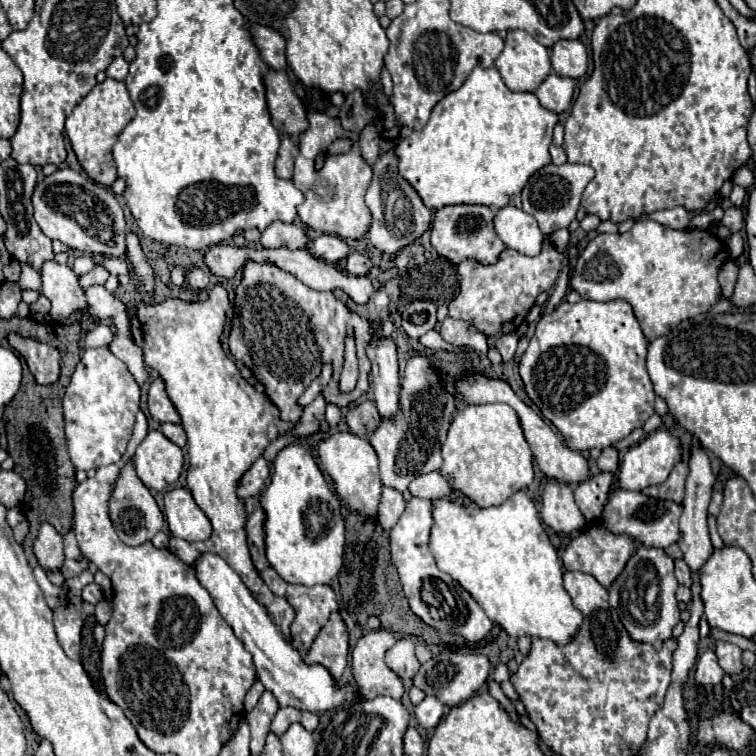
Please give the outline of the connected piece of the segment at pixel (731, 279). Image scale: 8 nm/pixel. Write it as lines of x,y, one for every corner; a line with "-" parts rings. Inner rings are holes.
726,260
724,268
720,268
720,276
718,276
718,280
720,280
720,300
732,296
736,278
738,278
738,266
736,266
736,262
734,260

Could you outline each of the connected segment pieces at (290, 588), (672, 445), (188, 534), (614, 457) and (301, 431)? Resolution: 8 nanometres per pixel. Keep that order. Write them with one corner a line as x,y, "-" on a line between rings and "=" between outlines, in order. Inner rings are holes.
266,568
264,572
260,572
260,576
262,576
262,580
268,584
268,588
270,588
276,596
286,598
288,604
294,608
296,618
294,618
294,622
292,622
292,626
290,626
290,632
292,632
290,644
292,644
298,652
302,652
302,654
308,652
308,648
310,648
310,644
314,642
314,638
316,638
316,634
320,632
320,628
328,622
328,616
330,616
334,610
338,610
338,602
336,602
334,590
332,590
328,584
318,584
318,586
312,586
312,588
308,588
308,586
298,586
298,584
288,584
288,582
284,582
284,580
274,572
274,568
=
656,430
624,454
622,464
620,464
620,472
618,472
618,484
622,490
638,490
638,492
648,486
662,484
668,478
674,464
682,458
684,458
684,448
678,442
678,438
674,438
668,430
=
174,488
164,494
164,518
176,538
200,542
212,534
208,516
198,508
186,488
=
604,448
604,450
600,452
598,468
600,468
602,472
612,472
612,474
618,472
618,452
616,452
616,448
=
318,396
310,406
304,408
304,414
298,422
298,426
294,430
290,430
290,434
296,434
296,436
310,436
314,432
318,432
320,428
320,422
324,420
324,398

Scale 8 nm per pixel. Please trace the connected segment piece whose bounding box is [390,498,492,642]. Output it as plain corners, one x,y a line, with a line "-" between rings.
410,498
406,504
404,514
396,522
396,526
390,530
390,550
392,550
392,562
400,574
400,582
404,588
404,594
408,598
410,610
424,620
428,626
450,632
456,636
462,636
468,642
480,642
492,628
490,618
480,608
480,604
448,574
440,572
434,556
428,548
430,540
430,528
432,528
432,500
422,498

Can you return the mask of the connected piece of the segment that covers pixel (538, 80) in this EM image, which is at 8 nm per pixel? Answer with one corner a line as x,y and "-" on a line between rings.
524,30
508,32
504,52
496,58
494,66
512,92
536,92
552,72
548,48

